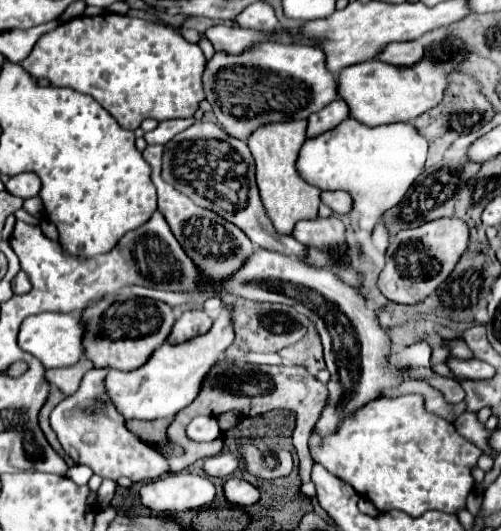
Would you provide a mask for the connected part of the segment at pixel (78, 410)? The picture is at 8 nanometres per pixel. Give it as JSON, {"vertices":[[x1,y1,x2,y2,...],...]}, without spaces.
{"vertices":[[91,369,77,393,63,399,51,413,51,427,57,433,59,443,65,453,77,463,87,465,99,477,117,479,121,475,131,481,153,481,165,473,169,473,167,459,147,443,141,443,137,435,125,427,125,417,109,403,109,395,105,395,105,375,109,369]]}

